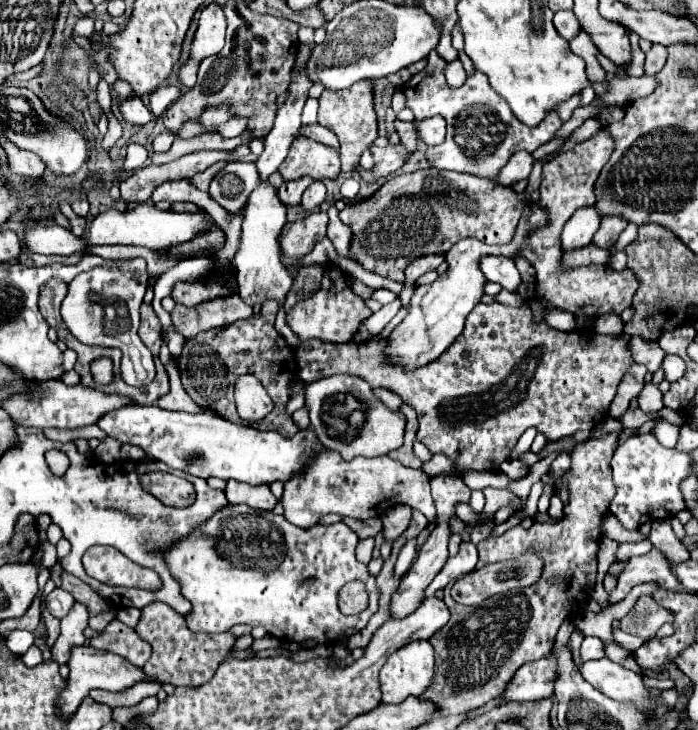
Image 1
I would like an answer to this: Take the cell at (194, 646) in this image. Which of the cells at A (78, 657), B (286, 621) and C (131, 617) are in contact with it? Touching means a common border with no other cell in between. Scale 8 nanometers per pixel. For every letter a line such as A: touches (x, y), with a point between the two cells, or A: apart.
A: touches (145, 673)
B: touches (201, 631)
C: touches (139, 619)

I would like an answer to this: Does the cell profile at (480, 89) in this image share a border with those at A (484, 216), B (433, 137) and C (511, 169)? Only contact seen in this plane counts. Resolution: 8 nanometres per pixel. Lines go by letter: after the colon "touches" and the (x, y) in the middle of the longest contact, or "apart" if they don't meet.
A: touches (462, 172)
B: touches (445, 127)
C: touches (509, 159)

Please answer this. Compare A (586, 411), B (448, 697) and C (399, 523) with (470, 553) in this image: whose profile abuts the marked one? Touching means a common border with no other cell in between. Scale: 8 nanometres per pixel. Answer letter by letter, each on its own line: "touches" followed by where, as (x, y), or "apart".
A: touches (434, 578)
B: touches (477, 555)
C: apart

